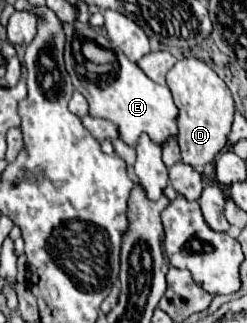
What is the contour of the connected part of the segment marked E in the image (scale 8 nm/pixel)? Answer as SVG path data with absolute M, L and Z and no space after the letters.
M68 48L66 50L66 68L72 76L74 88L88 100L92 116L108 118L110 122L114 122L118 126L120 138L128 146L136 146L136 142L140 138L140 132L146 132L156 144L164 144L164 140L170 134L178 132L178 126L176 126L178 110L176 110L176 104L172 100L172 94L170 94L168 86L160 86L160 84L152 82L138 68L138 64L124 58L124 54L120 54L120 50L114 50L114 54L118 58L116 74L114 76L110 76L110 74L98 76L98 74L88 72L84 66L80 66L74 52Z

